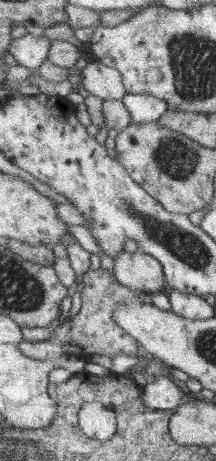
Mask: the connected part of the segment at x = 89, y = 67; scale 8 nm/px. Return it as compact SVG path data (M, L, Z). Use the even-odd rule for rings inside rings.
M100 62L87 64L82 70L84 89L104 100L123 100L127 95L123 75Z

